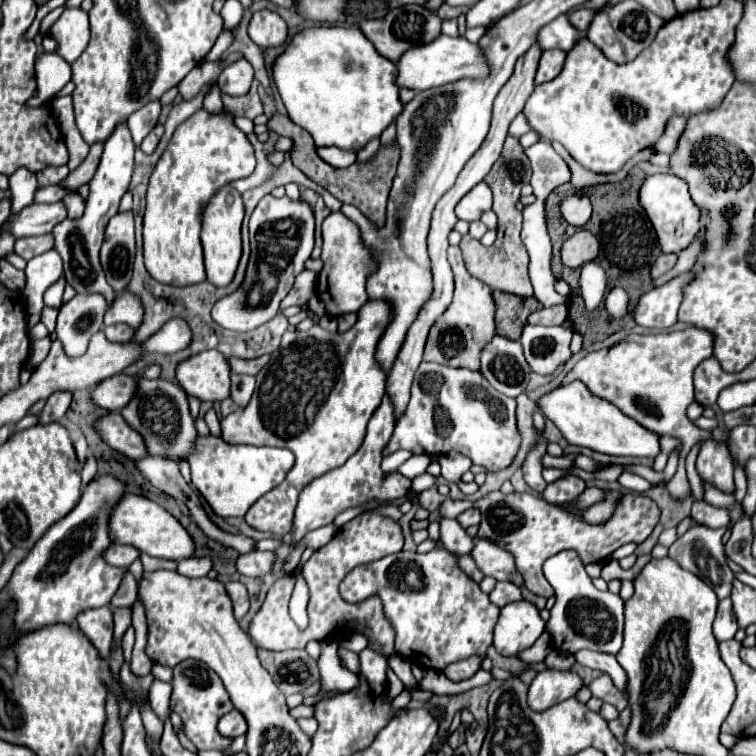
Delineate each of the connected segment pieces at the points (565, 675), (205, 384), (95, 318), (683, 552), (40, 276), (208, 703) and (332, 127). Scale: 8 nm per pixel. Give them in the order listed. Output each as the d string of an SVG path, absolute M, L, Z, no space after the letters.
M545 669L537 673L529 687L529 707L533 711L545 711L569 697L583 687L583 679L573 671Z
M203 351L185 361L175 369L177 383L187 395L199 397L201 401L223 401L229 397L231 369L227 359L217 351Z
M75 295L59 309L57 337L67 355L81 355L97 331L103 327L107 301L101 295Z
M693 525L689 527L683 535L679 535L675 539L675 543L671 543L667 557L673 559L679 567L691 571L693 575L697 575L699 579L703 579L719 599L725 599L731 595L731 585L733 585L733 571L727 565L725 553L723 553L723 543L721 537L729 527L719 527L719 529L709 529L705 525Z
M55 249L37 255L27 261L25 267L25 289L23 295L27 303L43 303L43 293L53 285L63 273L63 261Z
M183 661L175 667L175 677L173 677L173 695L171 695L171 709L179 713L185 725L187 737L195 743L197 749L219 749L224 752L229 747L229 739L221 739L217 735L217 721L233 709L229 703L229 695L215 671L211 671L205 663L201 661Z
M311 27L311 29L303 29L299 31L291 43L285 47L285 51L275 59L275 63L271 65L271 71L273 71L273 81L277 85L277 91L281 95L281 101L287 109L287 115L291 117L291 121L299 127L303 127L315 141L315 145L319 147L339 147L339 149L353 149L353 151L359 151L371 137L379 137L381 131L393 123L393 119L401 113L401 107L403 103L399 101L399 87L393 83L395 79L395 63L385 59L383 55L377 53L377 49L373 47L373 43L369 43L369 39L365 39L365 35L357 29L357 27Z

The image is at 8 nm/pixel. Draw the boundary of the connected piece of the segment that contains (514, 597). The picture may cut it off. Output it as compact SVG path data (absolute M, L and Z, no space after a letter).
M497 581L495 589L489 593L489 599L491 599L491 603L495 603L497 607L505 607L507 603L521 601L521 591L519 591L519 587L515 587L515 585L509 583L509 581Z

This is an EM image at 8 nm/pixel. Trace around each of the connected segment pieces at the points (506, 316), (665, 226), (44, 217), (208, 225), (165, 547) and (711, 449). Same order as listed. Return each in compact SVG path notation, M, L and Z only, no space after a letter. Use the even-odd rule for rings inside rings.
M493 291L493 299L495 299L495 327L499 335L505 335L513 341L517 341L521 337L521 331L527 323L527 317L541 309L541 303L535 297L527 297L527 305L521 297L511 295L511 293L501 293L501 291Z
M657 173L651 177L645 177L641 189L639 189L639 203L645 209L655 233L657 241L663 253L679 253L683 251L697 235L699 231L699 211L693 203L689 189L685 187L683 179L677 179L671 173Z
M33 203L33 205L25 207L17 217L13 217L11 223L5 225L5 227L11 229L11 233L15 237L45 235L57 223L61 223L65 217L67 217L65 203L51 203L51 205Z
M223 185L205 205L203 221L201 221L201 243L205 253L205 269L207 281L225 287L235 275L241 257L241 223L243 223L243 201L241 193L231 185Z
M125 493L123 499L115 505L113 513L109 515L109 537L113 543L133 545L141 553L147 553L151 557L161 557L161 559L173 559L173 561L189 557L195 551L193 539L169 511L149 501L147 497L133 495L133 493Z
M711 439L705 441L697 457L697 471L705 481L713 483L717 489L725 493L733 491L733 465L725 445L719 445Z

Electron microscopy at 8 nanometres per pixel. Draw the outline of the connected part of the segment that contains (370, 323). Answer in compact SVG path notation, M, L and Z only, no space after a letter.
M387 299L367 301L357 311L357 323L347 333L327 333L319 331L287 331L281 339L281 345L275 353L271 353L269 363L257 373L257 387L249 401L249 405L241 411L229 413L221 421L223 441L231 445L273 445L273 447L289 447L297 455L297 463L287 475L287 479L263 495L245 515L249 527L265 533L287 535L291 531L293 511L297 505L297 497L301 489L311 483L313 477L321 477L323 473L341 467L363 443L367 423L373 411L381 405L385 395L387 375L381 371L375 351L381 335L385 333L389 321L393 319L393 307Z

